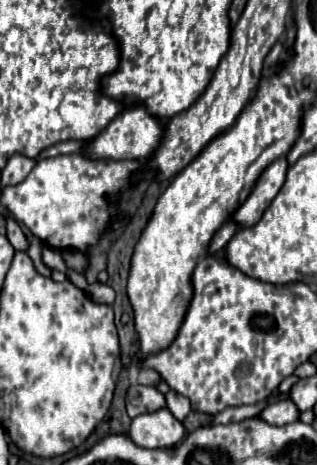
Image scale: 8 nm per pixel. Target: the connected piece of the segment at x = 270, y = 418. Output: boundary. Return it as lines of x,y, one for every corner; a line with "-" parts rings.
278,400
268,404
260,414
260,420
268,422
268,424
276,424
276,426
284,426
290,422
298,420
298,408
290,402
290,400

